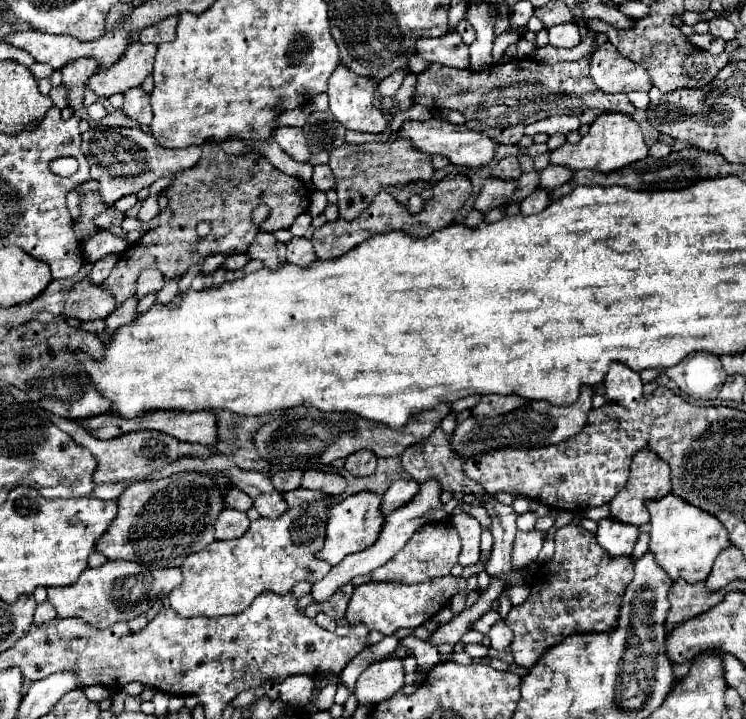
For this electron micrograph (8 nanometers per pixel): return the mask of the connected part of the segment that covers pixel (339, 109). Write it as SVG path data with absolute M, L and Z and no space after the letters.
M338 64L338 68L334 70L334 74L328 80L328 98L330 98L330 112L336 116L336 120L348 128L348 130L358 130L358 132L372 132L372 134L380 134L386 130L386 120L382 116L382 112L378 112L372 106L372 96L376 92L376 84L368 78L360 78L356 74L352 74L352 70L348 70L346 66Z

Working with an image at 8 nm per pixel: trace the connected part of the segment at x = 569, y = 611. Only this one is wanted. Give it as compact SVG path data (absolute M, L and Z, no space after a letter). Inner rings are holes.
M576 524L560 528L554 534L554 542L554 558L532 574L530 598L512 608L506 618L506 624L514 632L510 644L514 664L522 668L532 668L544 650L572 634L616 630L622 594L634 576L632 558L612 558L598 546L592 532Z

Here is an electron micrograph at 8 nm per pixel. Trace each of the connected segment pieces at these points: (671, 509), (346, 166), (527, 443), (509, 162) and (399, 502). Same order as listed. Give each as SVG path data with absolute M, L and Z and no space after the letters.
M668 494L660 500L648 502L650 512L650 552L654 552L656 562L670 574L672 580L686 580L688 584L702 582L708 578L716 556L730 548L730 538L726 534L726 528L718 518L712 514L706 514L704 510L698 510L696 506L690 506L682 498Z
M392 140L392 142L370 142L370 144L342 144L330 152L330 170L338 182L338 208L340 216L346 220L354 220L370 202L378 196L378 192L394 186L404 188L404 184L426 180L430 182L434 176L434 166L430 154L422 150L414 150L410 142Z
M582 386L580 398L572 406L554 406L542 400L542 402L528 402L526 406L512 410L506 416L498 416L498 418L476 420L470 416L456 426L454 434L450 436L450 442L462 458L470 458L474 454L482 454L482 452L488 452L494 448L506 448L506 446L538 448L538 446L558 444L582 430L590 410L592 410L592 388Z
M514 156L500 160L492 170L492 176L500 178L500 180L518 180L520 174L522 174L522 170L518 164L518 158L514 158Z
M394 480L382 496L382 504L380 504L382 514L390 514L398 506L404 506L406 502L410 502L410 498L416 496L418 490L420 490L420 484L414 480Z

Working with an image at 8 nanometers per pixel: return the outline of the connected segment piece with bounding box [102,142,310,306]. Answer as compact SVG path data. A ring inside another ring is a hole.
M206 142L202 150L198 166L174 176L164 190L168 208L172 210L170 222L148 230L136 244L124 250L110 276L102 282L102 288L114 296L116 306L136 296L136 280L146 268L158 268L164 282L168 282L176 276L184 276L190 266L204 262L212 254L246 254L260 232L250 218L258 204L268 204L272 208L270 218L264 222L264 232L286 230L296 216L308 210L310 190L300 178L280 172L266 160L254 162L254 152L240 158L226 154L214 142ZM202 220L212 222L212 232L206 238L198 238L196 234L196 224ZM192 246L198 246L198 252L192 252Z

